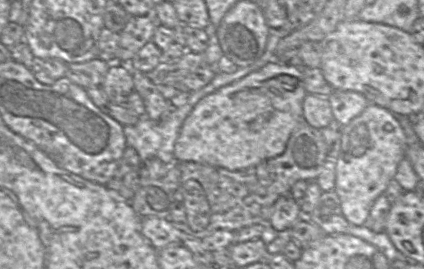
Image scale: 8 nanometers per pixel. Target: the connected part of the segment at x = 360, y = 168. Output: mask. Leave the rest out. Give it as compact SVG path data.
M374 103L343 128L341 150L336 160L337 193L346 220L362 226L375 200L384 194L394 178L399 163L405 158L408 139L394 114Z

